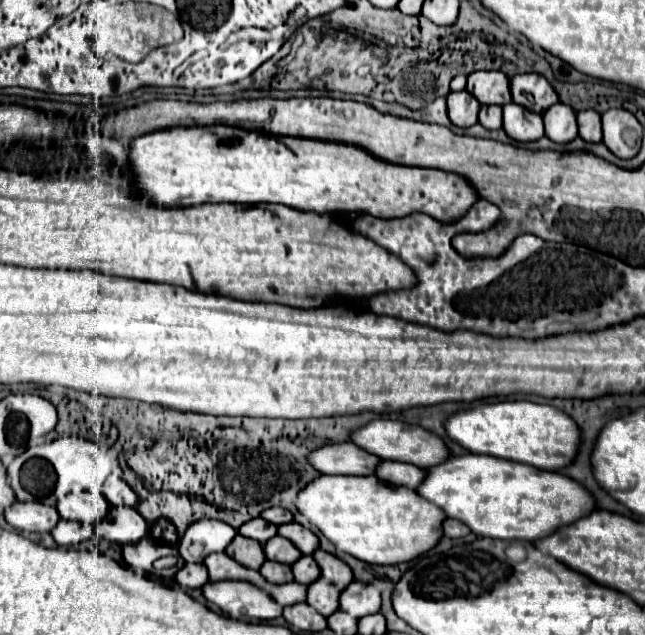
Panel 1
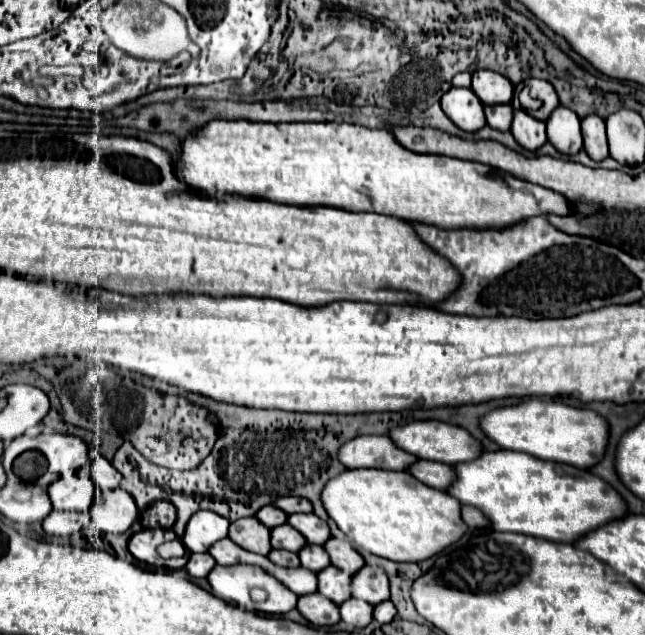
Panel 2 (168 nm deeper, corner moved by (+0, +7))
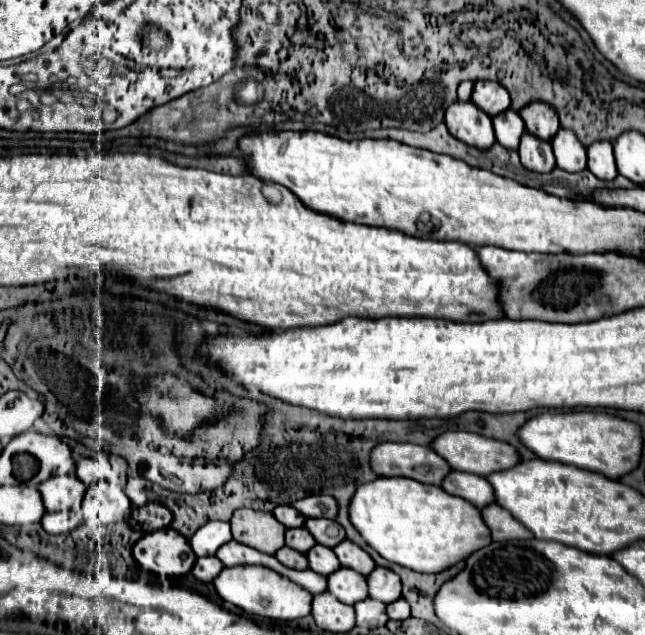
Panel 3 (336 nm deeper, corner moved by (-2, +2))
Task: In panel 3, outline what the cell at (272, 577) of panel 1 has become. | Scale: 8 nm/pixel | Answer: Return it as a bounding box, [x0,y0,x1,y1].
[274,546,308,570]

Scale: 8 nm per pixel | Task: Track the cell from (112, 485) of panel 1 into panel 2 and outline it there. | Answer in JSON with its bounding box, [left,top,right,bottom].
[90,453,122,489]

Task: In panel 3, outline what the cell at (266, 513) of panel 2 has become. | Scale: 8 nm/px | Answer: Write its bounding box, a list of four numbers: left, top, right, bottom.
[272,506,304,528]

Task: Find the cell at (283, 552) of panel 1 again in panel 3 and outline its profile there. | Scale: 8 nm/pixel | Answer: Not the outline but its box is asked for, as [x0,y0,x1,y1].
[286,528,316,554]

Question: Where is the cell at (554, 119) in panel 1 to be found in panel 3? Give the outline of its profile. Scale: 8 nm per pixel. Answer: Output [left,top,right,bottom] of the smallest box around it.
[550,128,586,172]

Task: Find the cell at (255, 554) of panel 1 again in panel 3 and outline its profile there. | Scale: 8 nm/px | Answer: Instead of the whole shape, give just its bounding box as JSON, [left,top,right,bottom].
[230,508,286,554]

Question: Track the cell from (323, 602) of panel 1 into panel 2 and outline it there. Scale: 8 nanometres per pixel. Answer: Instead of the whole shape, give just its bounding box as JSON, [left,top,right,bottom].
[318,565,352,605]

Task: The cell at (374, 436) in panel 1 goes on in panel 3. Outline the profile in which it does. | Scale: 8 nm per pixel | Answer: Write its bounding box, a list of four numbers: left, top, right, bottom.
[430,430,520,476]

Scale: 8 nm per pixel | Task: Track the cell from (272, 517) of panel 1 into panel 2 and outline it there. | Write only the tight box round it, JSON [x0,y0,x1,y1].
[274,497,312,515]

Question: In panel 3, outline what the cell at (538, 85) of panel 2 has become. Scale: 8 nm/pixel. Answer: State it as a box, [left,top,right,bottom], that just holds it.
[518,102,560,140]

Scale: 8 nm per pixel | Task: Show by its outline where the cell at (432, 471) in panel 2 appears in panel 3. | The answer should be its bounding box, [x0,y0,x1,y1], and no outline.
[440,470,494,508]

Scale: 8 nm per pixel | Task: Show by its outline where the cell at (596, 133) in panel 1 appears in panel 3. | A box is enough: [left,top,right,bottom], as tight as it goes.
[588,142,618,180]

